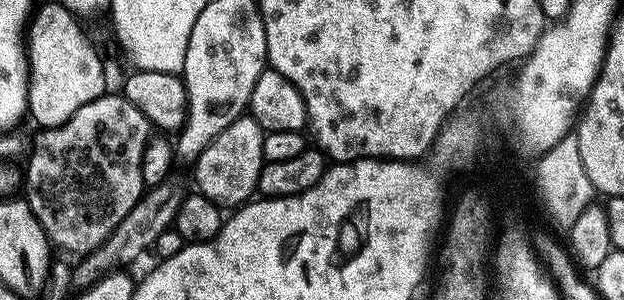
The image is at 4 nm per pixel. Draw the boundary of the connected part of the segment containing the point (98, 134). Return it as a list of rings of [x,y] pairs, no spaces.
[[[111,94],[81,105],[61,126],[46,128],[35,143],[21,183],[48,242],[77,257],[96,251],[145,194],[143,154],[152,142],[153,124],[122,94]]]

